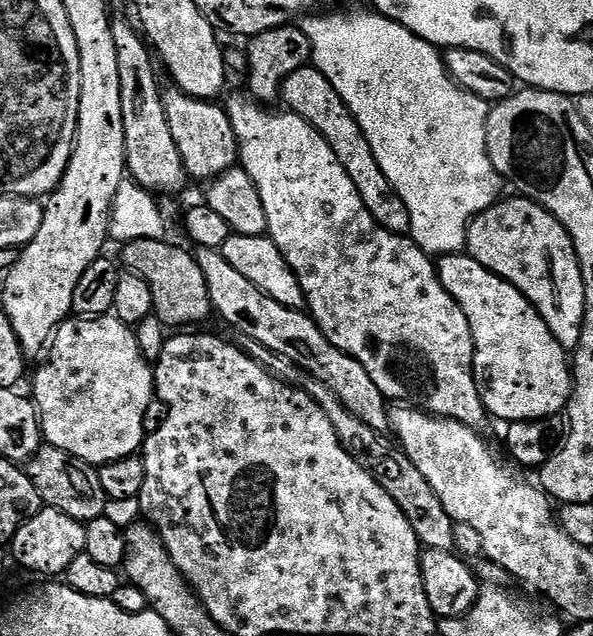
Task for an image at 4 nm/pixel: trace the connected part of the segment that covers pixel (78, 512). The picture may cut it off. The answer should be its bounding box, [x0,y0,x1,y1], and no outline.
[25,444,108,523]

